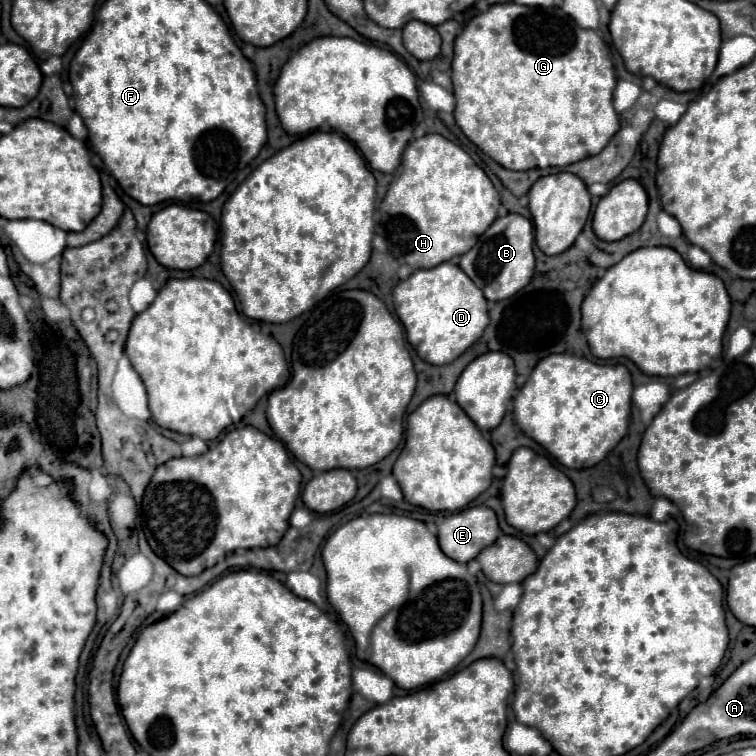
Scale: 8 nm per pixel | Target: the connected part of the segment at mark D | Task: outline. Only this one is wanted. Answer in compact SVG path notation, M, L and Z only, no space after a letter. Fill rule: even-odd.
M450 261L432 269L414 271L394 287L392 297L396 317L406 329L410 345L420 359L432 365L452 363L482 337L488 325L486 299L480 287L476 287L476 283Z

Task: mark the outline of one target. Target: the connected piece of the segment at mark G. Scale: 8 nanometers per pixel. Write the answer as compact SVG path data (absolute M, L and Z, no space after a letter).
M500 3L500 5L492 5L486 13L476 15L464 27L464 31L456 37L452 58L452 84L456 101L454 117L456 117L458 127L462 129L462 133L476 147L480 147L488 157L492 157L498 165L512 169L512 171L528 171L534 167L540 167L540 169L566 167L576 161L582 161L586 157L598 155L608 145L608 141L616 135L616 131L620 129L618 113L612 107L612 91L616 87L616 75L614 75L612 61L608 59L608 45L604 43L604 39L596 31L578 29L574 19L570 19L568 15L562 15L558 9L550 11L550 9L524 7L524 5L516 5L516 3Z

